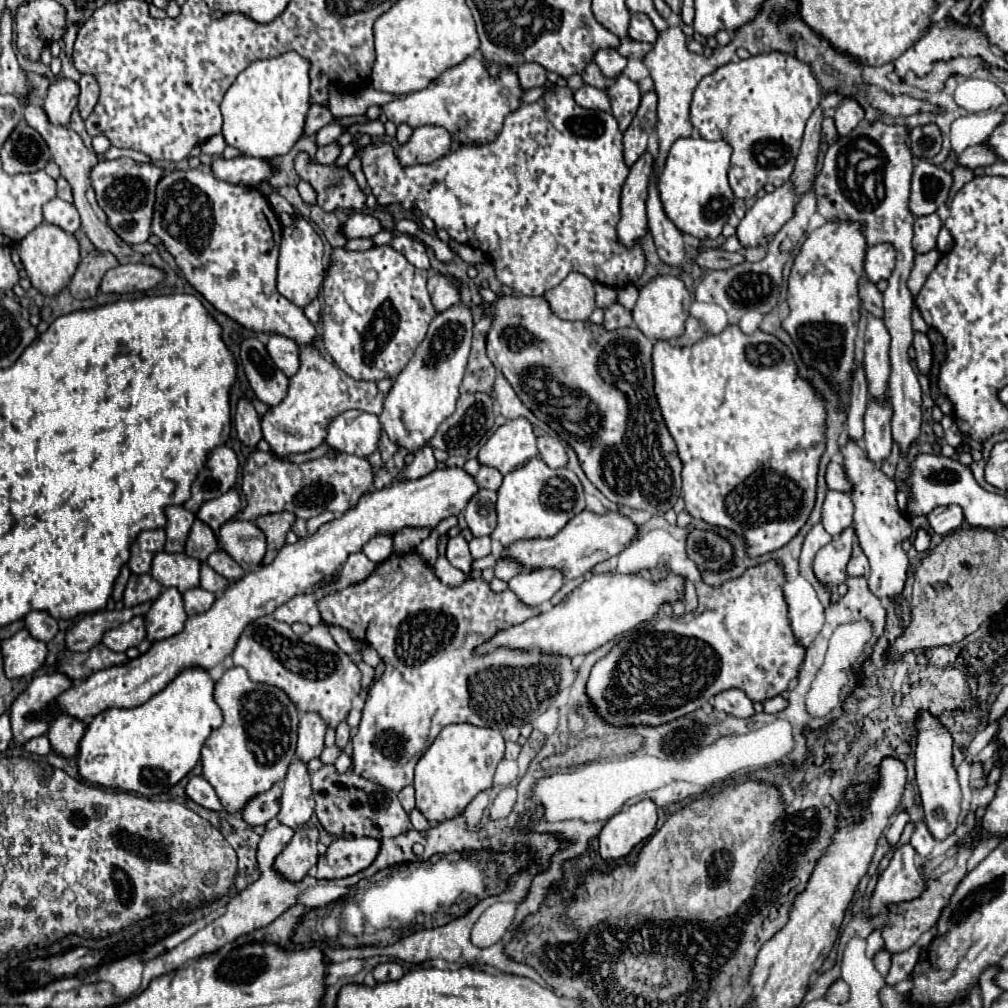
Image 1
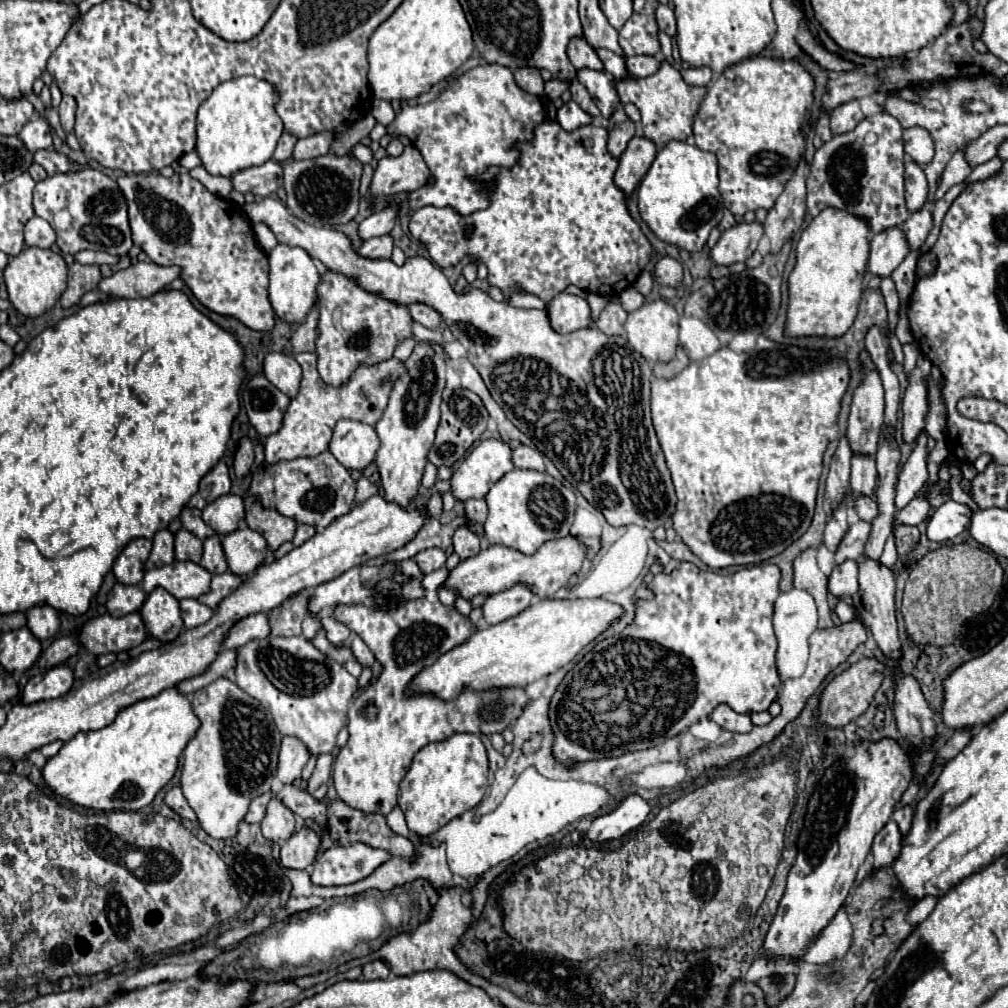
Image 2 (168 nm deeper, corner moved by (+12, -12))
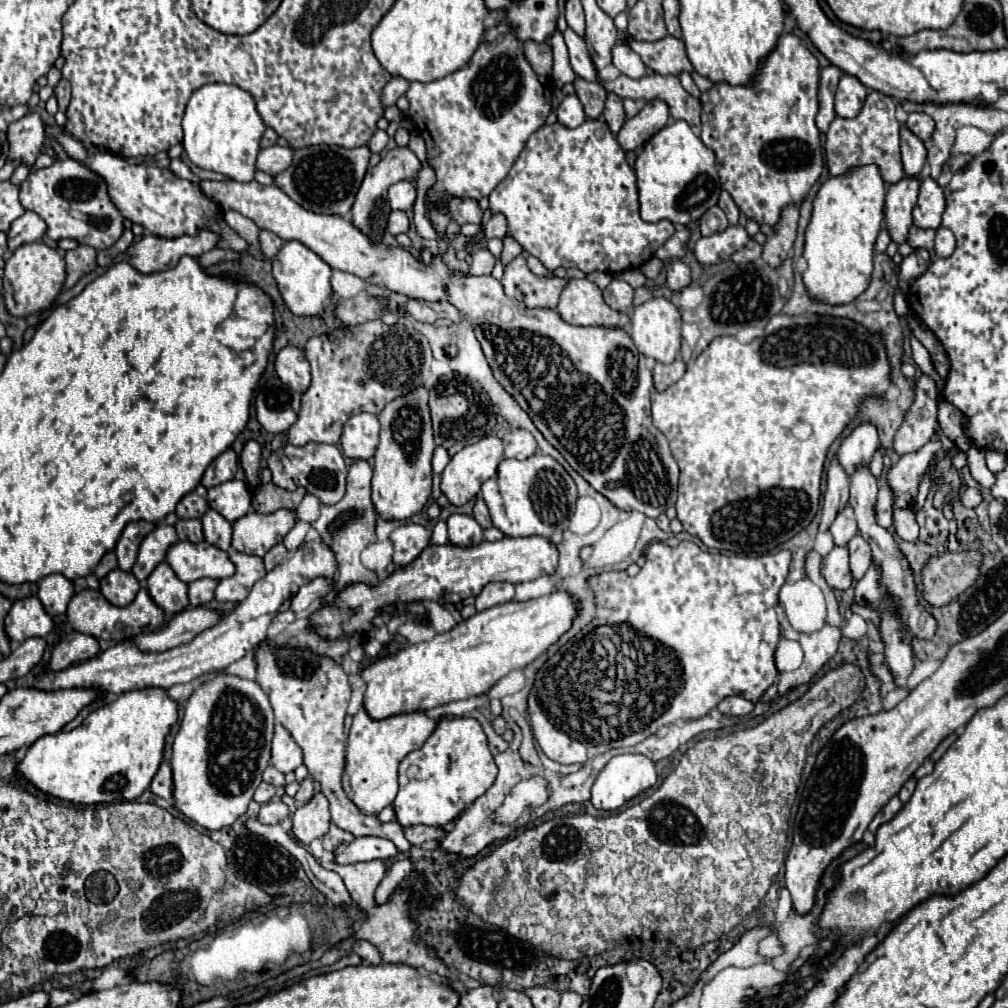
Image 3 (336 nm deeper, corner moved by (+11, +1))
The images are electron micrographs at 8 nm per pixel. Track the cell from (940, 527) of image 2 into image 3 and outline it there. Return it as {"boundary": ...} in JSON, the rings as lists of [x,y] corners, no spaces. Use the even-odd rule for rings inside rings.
{"boundary":[[[966,489],[966,493],[960,499],[964,507],[978,507],[982,501],[982,491],[980,489]]]}

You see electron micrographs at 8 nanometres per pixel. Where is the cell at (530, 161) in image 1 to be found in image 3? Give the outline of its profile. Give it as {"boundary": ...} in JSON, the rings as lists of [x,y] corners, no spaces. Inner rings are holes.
{"boundary":[[[586,119],[576,129],[568,129],[560,123],[544,125],[532,133],[506,179],[490,193],[490,209],[492,213],[506,215],[508,235],[530,255],[540,257],[548,269],[576,267],[584,273],[604,271],[618,275],[626,269],[642,267],[674,233],[674,225],[668,219],[648,223],[640,217],[636,175],[626,161],[624,149],[600,119]]]}

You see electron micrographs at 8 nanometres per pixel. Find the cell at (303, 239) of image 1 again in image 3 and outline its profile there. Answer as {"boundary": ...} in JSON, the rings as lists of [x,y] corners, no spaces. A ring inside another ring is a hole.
{"boundary":[[[288,241],[288,243],[282,245],[278,255],[274,257],[272,265],[274,265],[272,275],[276,279],[278,291],[280,291],[282,299],[286,301],[288,309],[294,315],[306,315],[306,317],[324,315],[324,305],[332,295],[332,287],[330,287],[332,269],[330,269],[330,265],[326,261],[322,261],[306,245],[298,243],[298,241]]]}

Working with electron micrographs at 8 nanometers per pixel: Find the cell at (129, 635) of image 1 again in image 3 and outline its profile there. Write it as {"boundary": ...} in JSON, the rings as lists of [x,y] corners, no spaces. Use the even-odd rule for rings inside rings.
{"boundary":[[[142,587],[136,595],[136,599],[126,605],[126,607],[114,607],[110,605],[102,593],[98,589],[82,589],[80,593],[76,593],[70,603],[68,603],[68,611],[66,611],[66,619],[68,623],[86,635],[92,635],[96,639],[114,639],[114,641],[124,641],[124,639],[132,639],[138,633],[142,633],[146,627],[150,631],[162,627],[166,623],[166,613],[152,601],[152,597],[148,595],[148,589]]]}

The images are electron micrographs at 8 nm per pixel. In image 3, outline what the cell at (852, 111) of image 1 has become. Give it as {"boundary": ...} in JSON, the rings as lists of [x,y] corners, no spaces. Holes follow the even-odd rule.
{"boundary":[[[842,75],[836,91],[836,113],[840,117],[856,117],[864,105],[868,89],[854,77]]]}

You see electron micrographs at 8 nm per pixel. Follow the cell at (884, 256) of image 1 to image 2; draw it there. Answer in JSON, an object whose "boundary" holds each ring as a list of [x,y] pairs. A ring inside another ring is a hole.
{"boundary":[[[901,228],[875,234],[871,236],[867,272],[879,278],[887,278],[903,262],[907,254],[909,254],[909,248],[907,248],[905,236],[901,234]]]}

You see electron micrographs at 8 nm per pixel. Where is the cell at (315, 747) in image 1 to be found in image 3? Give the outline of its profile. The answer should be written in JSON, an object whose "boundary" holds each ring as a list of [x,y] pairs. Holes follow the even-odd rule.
{"boundary":[[[280,723],[274,725],[270,763],[282,773],[290,773],[302,765],[302,749],[298,749],[290,733],[286,733],[286,729]]]}

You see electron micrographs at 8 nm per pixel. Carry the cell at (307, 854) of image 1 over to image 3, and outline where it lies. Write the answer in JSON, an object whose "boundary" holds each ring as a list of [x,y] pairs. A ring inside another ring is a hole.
{"boundary":[[[314,793],[314,797],[296,809],[292,817],[292,833],[294,837],[308,845],[316,837],[324,837],[328,833],[330,825],[330,811],[328,811],[328,799],[322,793]]]}

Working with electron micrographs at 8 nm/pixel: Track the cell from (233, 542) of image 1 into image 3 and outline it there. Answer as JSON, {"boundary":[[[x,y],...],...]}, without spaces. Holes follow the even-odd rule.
{"boundary":[[[278,509],[270,515],[248,513],[232,525],[232,547],[240,553],[264,557],[276,543],[286,537],[296,519],[296,511],[292,509]]]}

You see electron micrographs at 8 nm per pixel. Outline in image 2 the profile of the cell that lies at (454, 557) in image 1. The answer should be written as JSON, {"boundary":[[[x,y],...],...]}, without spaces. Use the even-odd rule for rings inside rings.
{"boundary":[[[429,548],[429,550],[419,552],[413,560],[419,564],[423,574],[431,574],[431,572],[435,572],[435,570],[445,566],[447,556],[445,556],[445,552],[441,548]]]}

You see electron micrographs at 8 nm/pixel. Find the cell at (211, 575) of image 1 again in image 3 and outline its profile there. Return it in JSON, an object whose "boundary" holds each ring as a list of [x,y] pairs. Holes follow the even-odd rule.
{"boundary":[[[230,549],[230,557],[232,557],[232,561],[236,565],[236,573],[218,583],[216,599],[220,603],[226,603],[226,601],[238,603],[238,601],[246,599],[250,589],[252,589],[252,585],[266,575],[262,557],[238,553],[234,549]]]}

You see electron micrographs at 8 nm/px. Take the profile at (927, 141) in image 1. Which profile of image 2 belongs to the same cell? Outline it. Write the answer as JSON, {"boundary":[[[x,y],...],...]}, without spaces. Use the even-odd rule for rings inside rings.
{"boundary":[[[913,126],[903,130],[903,142],[905,142],[905,152],[911,156],[913,162],[919,166],[925,166],[933,158],[933,140],[925,128]]]}

